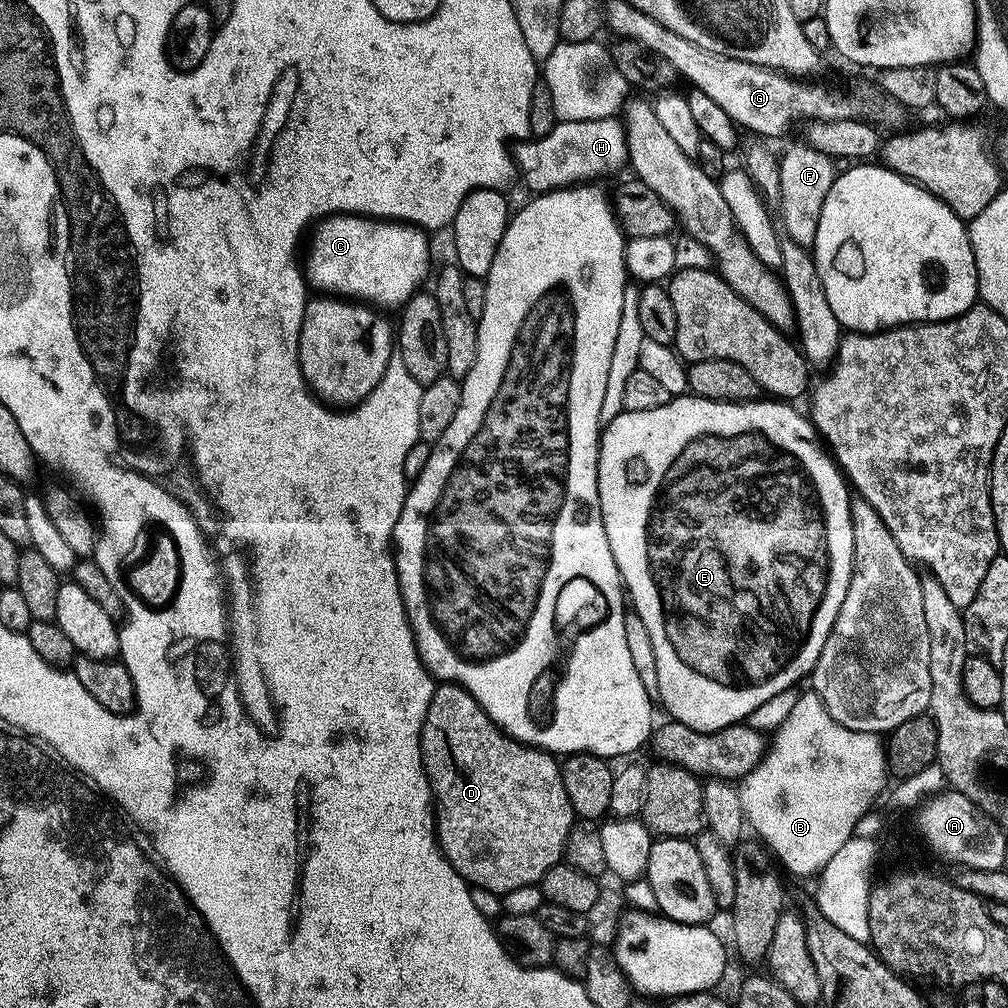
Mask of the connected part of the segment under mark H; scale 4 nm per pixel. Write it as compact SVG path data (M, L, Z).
M601 116L594 121L584 123L557 123L552 131L544 138L534 142L530 140L521 143L514 152L521 179L525 180L527 186L533 191L533 195L547 195L553 191L561 191L565 188L590 184L610 174L618 174L629 165L628 135L625 123L621 119L607 118Z

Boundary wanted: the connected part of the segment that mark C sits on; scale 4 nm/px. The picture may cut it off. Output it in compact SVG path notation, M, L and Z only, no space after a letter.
M330 216L315 225L311 236L312 249L308 252L308 264L306 260L306 279L315 291L316 288L320 291L317 293L325 297L363 302L380 310L400 310L425 287L423 284L430 270L432 248L428 245L429 237L413 225L369 220L362 216Z

